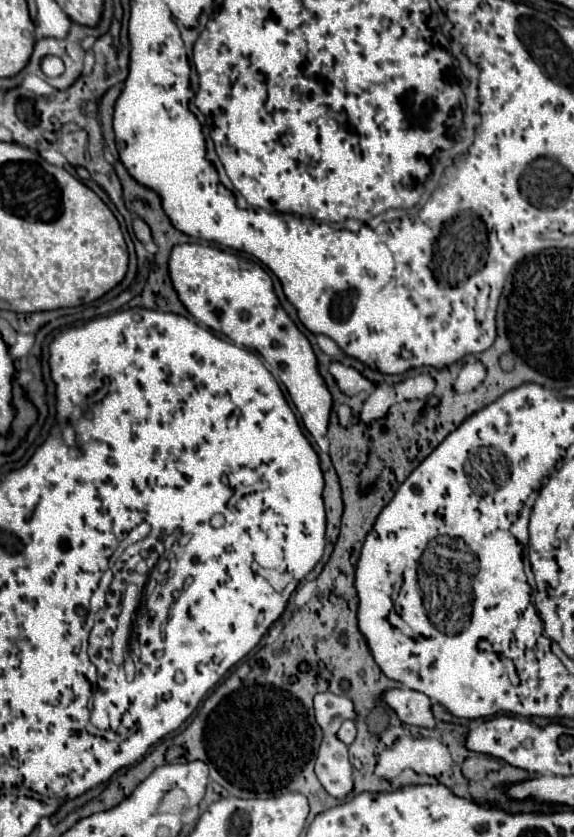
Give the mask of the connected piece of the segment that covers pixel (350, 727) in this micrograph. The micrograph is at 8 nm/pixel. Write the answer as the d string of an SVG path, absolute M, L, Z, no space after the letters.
M345 721L339 729L339 739L345 743L345 745L351 745L353 739L355 739L355 723L353 721Z

